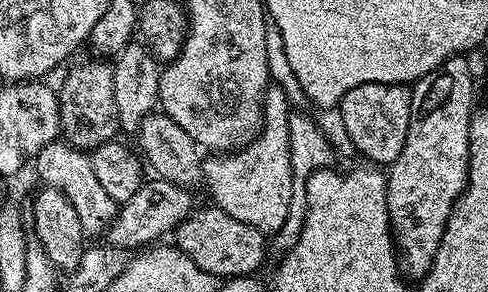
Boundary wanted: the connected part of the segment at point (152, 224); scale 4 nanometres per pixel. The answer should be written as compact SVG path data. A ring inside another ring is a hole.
M162 179L148 180L133 195L133 199L122 202L119 214L106 231L105 241L108 246L128 251L137 251L142 247L151 247L166 235L174 234L175 229L193 212L191 197L182 185L174 185ZM159 237L159 238L158 238ZM143 245L143 246L141 246Z

